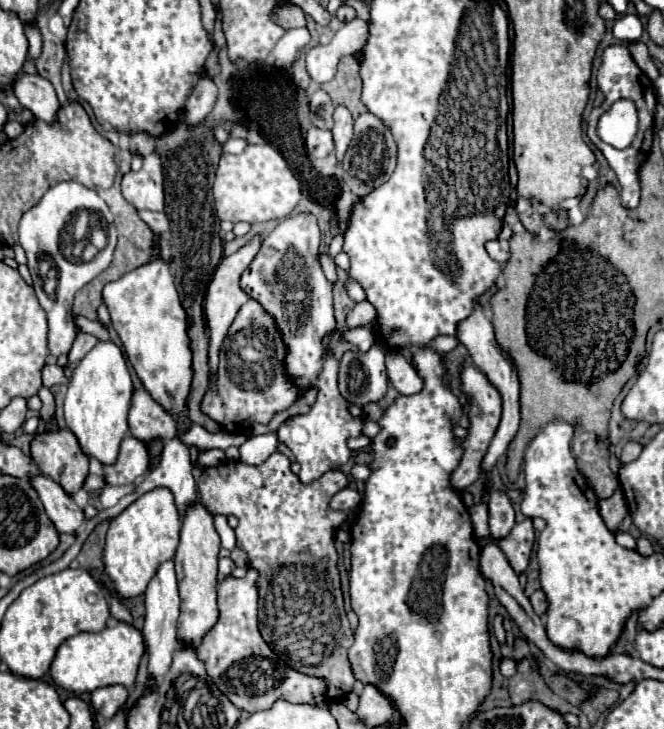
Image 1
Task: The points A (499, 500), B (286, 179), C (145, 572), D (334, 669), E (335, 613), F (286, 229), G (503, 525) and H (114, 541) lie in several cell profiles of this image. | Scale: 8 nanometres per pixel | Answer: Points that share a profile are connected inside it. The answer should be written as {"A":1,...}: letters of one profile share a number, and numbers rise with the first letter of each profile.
{"A":1,"B":2,"C":3,"D":4,"E":4,"F":5,"G":1,"H":3}

